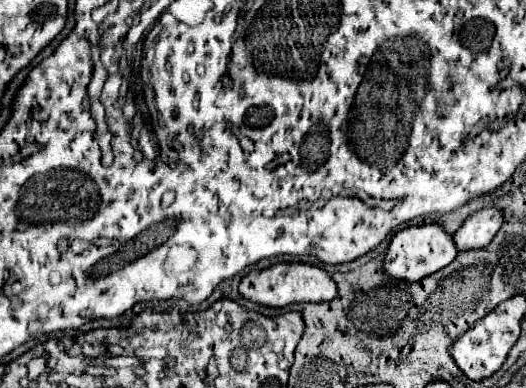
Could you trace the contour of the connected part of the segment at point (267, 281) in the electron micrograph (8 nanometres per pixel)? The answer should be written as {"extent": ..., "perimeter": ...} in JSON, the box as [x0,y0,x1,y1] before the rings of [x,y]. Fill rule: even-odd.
{"extent":[239,263,337,307],"perimeter":[[[279,263],[263,271],[251,271],[241,279],[239,293],[247,301],[253,301],[265,307],[287,307],[291,303],[303,303],[303,301],[321,303],[321,301],[331,301],[337,295],[331,275],[307,263]]]}

